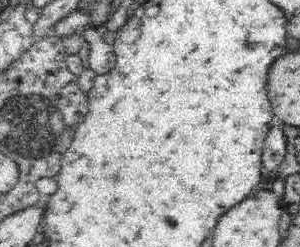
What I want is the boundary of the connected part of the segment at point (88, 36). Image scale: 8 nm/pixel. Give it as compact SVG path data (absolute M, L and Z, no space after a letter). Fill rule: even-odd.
M91 27L83 30L82 36L89 42L89 68L94 70L98 76L105 75L114 68L114 48L112 44L104 41L107 28Z

